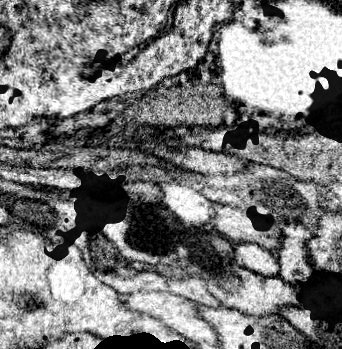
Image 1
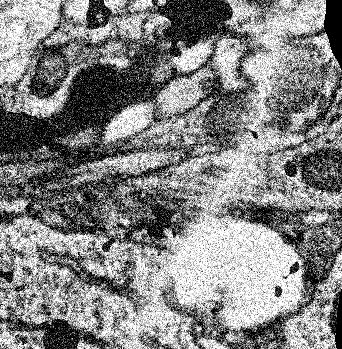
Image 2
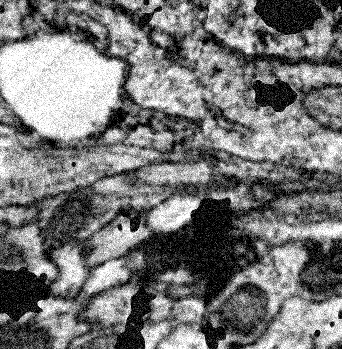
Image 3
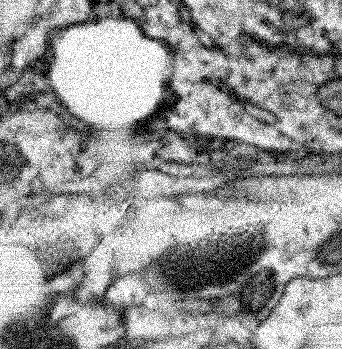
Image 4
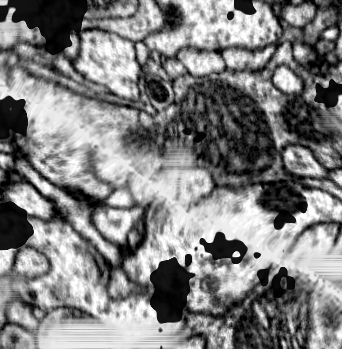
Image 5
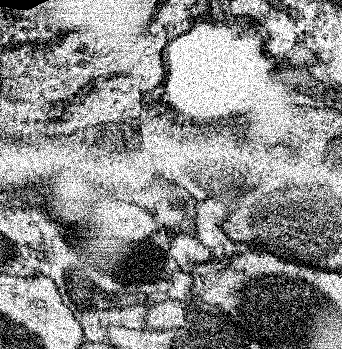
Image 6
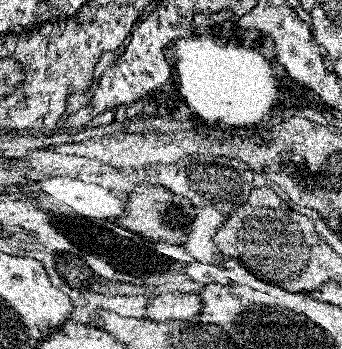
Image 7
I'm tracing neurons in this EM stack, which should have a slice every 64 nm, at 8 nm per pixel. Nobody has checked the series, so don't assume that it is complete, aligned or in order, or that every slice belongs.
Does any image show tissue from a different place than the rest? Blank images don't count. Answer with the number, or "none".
5

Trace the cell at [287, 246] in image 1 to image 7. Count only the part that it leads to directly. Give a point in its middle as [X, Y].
[205, 225]

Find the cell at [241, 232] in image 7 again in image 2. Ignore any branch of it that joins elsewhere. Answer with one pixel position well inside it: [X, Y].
[291, 86]

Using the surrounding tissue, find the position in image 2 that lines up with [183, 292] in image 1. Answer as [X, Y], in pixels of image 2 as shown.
[125, 18]

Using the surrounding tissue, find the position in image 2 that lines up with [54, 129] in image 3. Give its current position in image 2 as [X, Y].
[245, 227]

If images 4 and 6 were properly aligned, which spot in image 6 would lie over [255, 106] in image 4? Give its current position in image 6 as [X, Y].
[59, 96]

